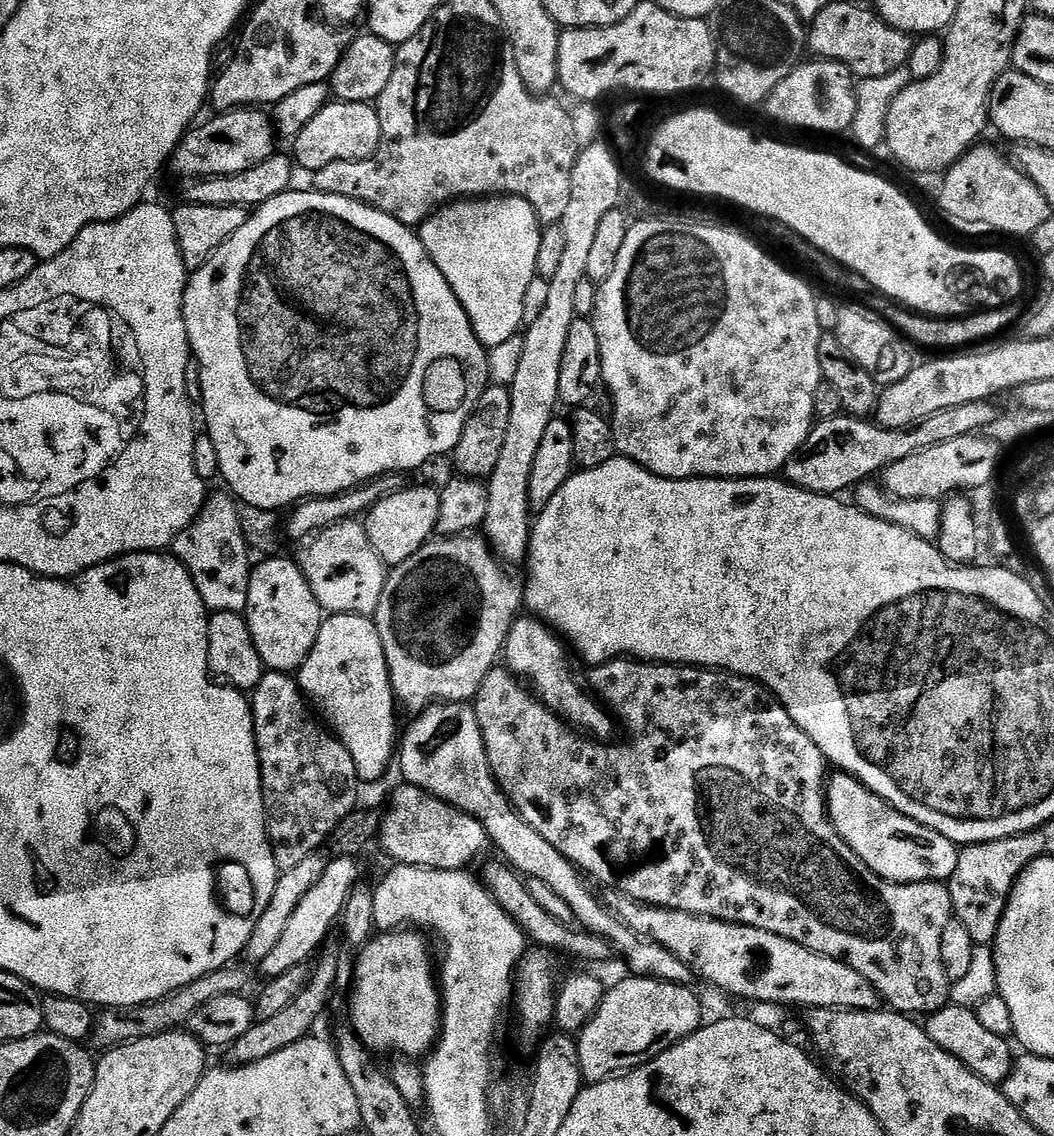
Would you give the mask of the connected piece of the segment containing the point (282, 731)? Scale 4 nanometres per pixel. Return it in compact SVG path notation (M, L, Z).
M265 671L258 686L250 693L250 703L256 730L256 748L260 751L264 807L268 810L268 835L272 838L276 867L280 872L285 872L298 866L302 858L319 853L320 847L329 843L336 827L356 811L356 767L350 750L340 741L340 737L329 731L319 719L316 721L312 717L313 709L309 701L289 673Z

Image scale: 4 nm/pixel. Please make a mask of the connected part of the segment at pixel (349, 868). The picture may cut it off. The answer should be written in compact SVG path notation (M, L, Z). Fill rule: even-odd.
M351 856L332 858L325 863L322 878L318 878L318 882L310 890L310 894L306 894L306 898L302 898L302 902L298 902L298 910L294 910L294 914L290 914L290 922L287 923L286 930L283 931L282 938L278 941L278 946L274 946L274 950L270 950L270 954L266 954L262 965L265 977L271 978L278 974L286 974L286 970L294 970L294 966L308 964L321 951L321 949L319 950L320 943L327 938L328 931L335 924L337 927L348 896L361 879L360 868L356 863L357 861Z

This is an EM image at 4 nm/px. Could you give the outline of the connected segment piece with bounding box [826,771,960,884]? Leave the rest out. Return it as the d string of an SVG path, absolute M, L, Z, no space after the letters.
M837 771L827 785L828 814L836 832L884 880L891 884L921 884L927 880L951 880L960 857L950 838L930 830L910 816L904 816L862 781L846 772Z

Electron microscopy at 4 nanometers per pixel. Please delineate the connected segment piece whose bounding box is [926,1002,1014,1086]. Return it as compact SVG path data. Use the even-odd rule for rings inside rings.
M949 1002L943 1008L939 1008L937 1012L931 1013L927 1020L926 1031L928 1036L938 1046L942 1046L942 1050L946 1050L954 1058L961 1060L974 1075L982 1078L988 1084L1003 1085L1006 1077L1012 1072L1014 1063L1013 1045L1005 1037L983 1028L982 1022L978 1022L973 1009L963 1008Z

